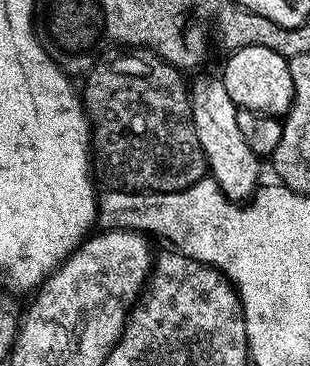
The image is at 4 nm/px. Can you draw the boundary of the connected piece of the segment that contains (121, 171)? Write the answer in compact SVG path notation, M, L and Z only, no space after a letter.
M148 52L113 53L117 54L94 61L85 90L83 86L85 113L89 116L91 127L92 169L100 177L102 174L109 181L110 187L118 190L154 194L186 190L191 184L206 177L207 167L205 153L193 123L191 94L188 89L185 91L185 82L181 79L182 71Z

